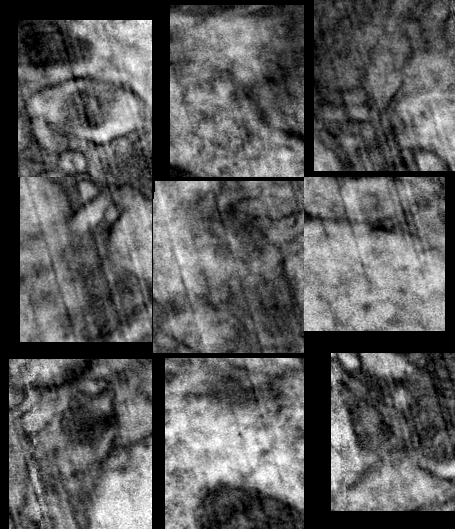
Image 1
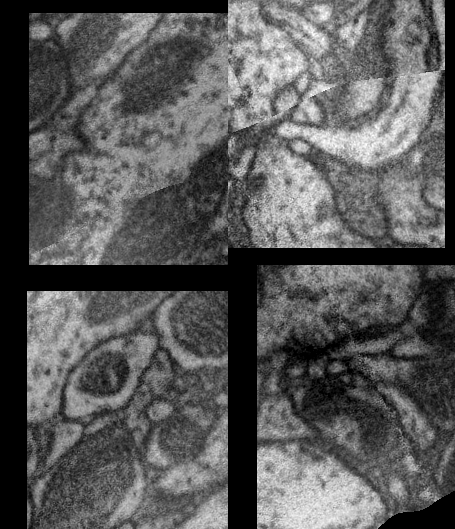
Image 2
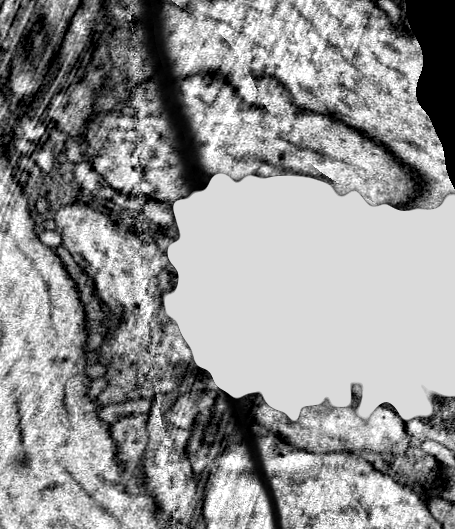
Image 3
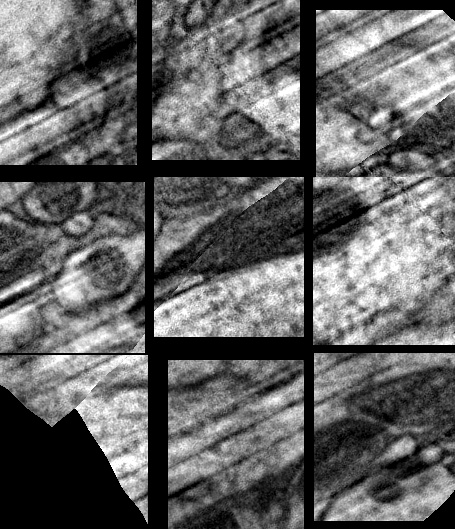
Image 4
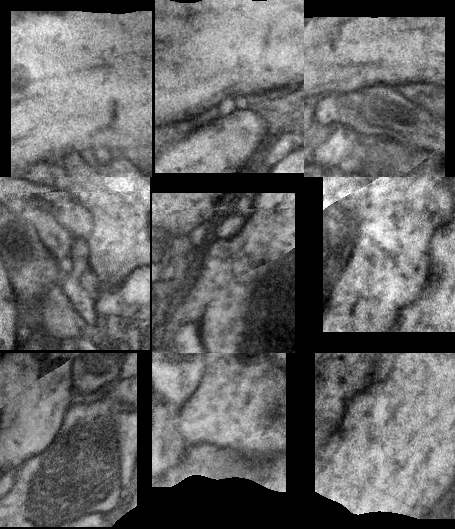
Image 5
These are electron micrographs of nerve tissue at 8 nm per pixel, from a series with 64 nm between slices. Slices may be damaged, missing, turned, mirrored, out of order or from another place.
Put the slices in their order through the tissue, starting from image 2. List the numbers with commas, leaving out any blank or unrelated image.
2, 1, 4, 3, 5

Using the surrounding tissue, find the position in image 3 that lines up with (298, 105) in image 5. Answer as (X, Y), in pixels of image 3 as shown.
(44, 168)

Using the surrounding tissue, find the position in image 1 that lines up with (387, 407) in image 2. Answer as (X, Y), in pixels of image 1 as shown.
(35, 467)

